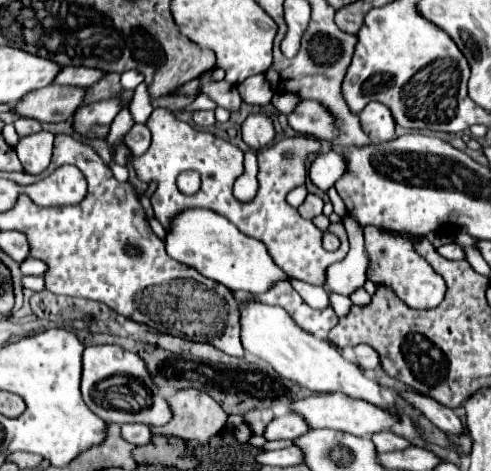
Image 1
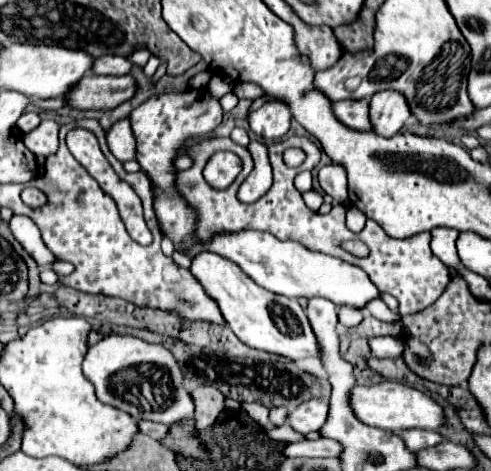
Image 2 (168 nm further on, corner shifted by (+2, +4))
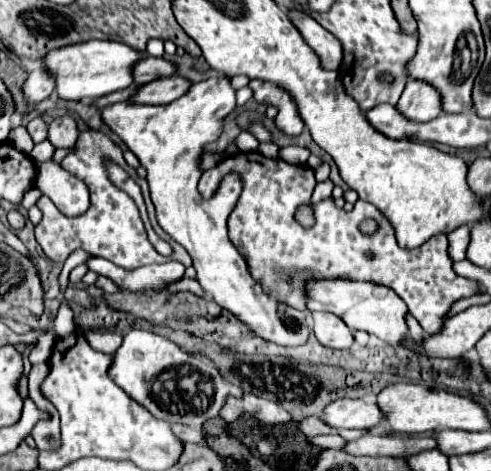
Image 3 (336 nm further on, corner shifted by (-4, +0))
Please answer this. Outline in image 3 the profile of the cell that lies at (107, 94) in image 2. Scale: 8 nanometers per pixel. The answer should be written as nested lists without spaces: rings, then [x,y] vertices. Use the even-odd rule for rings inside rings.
[[[170,75],[164,79],[156,79],[150,81],[146,85],[142,85],[130,99],[128,103],[136,103],[136,105],[166,105],[174,99],[178,99],[180,95],[184,95],[190,87],[190,81],[186,81],[184,77],[178,75]]]

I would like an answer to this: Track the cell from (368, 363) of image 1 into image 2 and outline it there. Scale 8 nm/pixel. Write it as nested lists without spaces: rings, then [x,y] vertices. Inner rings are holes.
[[[382,335],[382,337],[372,337],[370,347],[374,357],[400,357],[404,353],[404,343],[406,335]]]

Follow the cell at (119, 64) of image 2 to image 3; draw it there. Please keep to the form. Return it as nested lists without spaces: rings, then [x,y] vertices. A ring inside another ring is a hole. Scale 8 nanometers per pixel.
[[[144,57],[144,59],[138,59],[138,63],[134,63],[134,69],[132,69],[132,77],[134,77],[134,83],[142,85],[142,83],[150,83],[154,79],[160,79],[160,77],[168,77],[168,75],[174,75],[174,65],[164,61],[162,57],[160,59],[154,59],[154,57]]]

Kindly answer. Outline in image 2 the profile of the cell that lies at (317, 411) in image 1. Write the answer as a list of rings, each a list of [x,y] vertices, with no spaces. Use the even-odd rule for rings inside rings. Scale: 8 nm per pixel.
[[[382,381],[372,387],[356,385],[352,389],[352,409],[362,423],[380,427],[380,429],[388,429],[394,433],[400,433],[406,429],[416,429],[416,427],[436,431],[446,425],[442,405],[438,405],[430,395],[426,395],[414,387],[408,387],[400,381]]]

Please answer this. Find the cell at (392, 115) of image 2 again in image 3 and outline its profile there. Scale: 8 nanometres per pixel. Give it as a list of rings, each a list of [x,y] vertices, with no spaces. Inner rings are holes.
[[[410,79],[410,83],[404,87],[396,109],[408,119],[408,121],[430,121],[442,113],[438,103],[438,93],[428,83],[416,83]]]

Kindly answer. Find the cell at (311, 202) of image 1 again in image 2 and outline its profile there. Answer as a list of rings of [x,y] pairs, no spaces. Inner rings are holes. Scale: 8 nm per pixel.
[[[310,189],[310,191],[306,191],[304,195],[304,203],[308,205],[308,207],[312,207],[314,211],[318,211],[320,209],[320,205],[324,203],[324,199],[322,199],[322,195],[318,193],[318,191],[314,191],[314,189]]]

